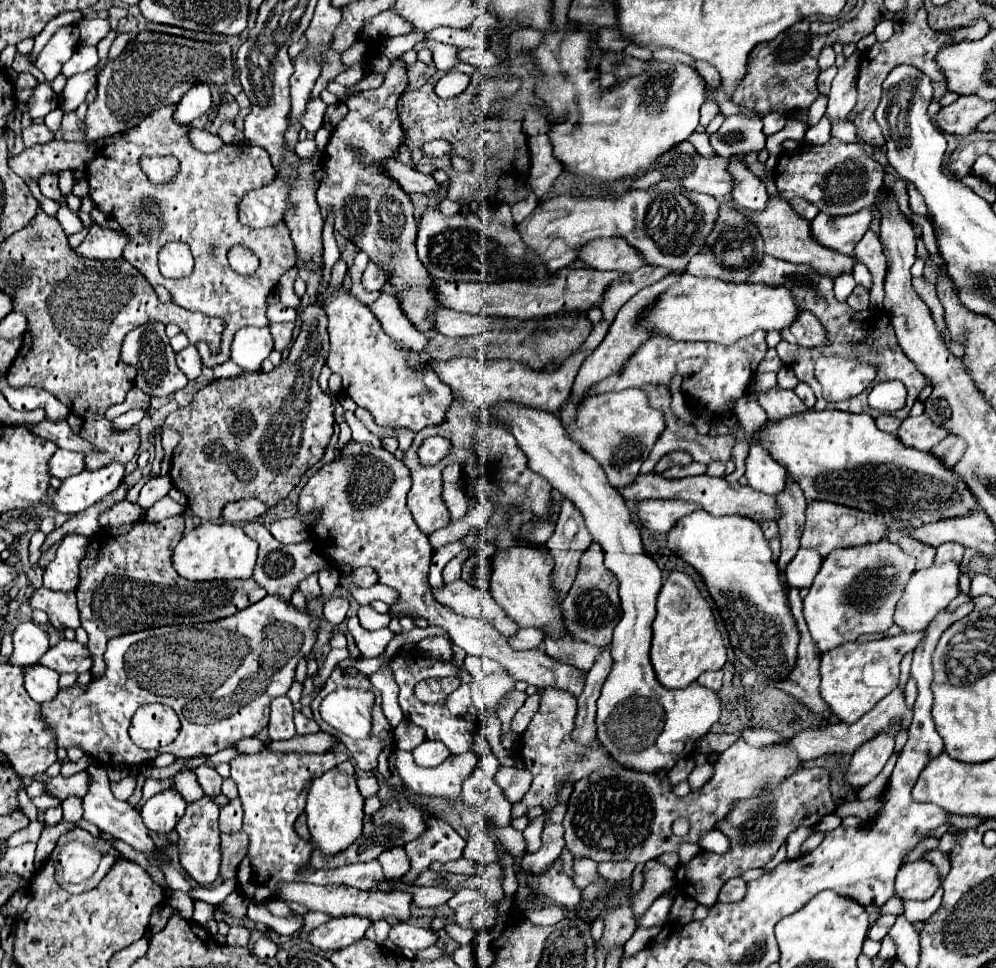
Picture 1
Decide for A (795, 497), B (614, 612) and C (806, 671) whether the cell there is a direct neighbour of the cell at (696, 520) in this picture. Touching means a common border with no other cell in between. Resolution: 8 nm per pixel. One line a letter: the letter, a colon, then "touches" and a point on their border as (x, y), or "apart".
A: touches (778, 569)
B: apart
C: touches (798, 642)

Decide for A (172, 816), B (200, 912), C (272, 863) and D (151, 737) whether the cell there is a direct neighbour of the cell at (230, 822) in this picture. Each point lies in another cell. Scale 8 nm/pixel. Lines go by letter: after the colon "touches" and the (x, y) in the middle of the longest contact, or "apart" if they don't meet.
A: apart
B: apart
C: touches (243, 812)
D: apart

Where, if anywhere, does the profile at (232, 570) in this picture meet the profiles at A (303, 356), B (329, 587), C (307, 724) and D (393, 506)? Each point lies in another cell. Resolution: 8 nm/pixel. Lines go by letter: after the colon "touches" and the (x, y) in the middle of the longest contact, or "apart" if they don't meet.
A: touches (210, 521)
B: apart
C: apart
D: apart

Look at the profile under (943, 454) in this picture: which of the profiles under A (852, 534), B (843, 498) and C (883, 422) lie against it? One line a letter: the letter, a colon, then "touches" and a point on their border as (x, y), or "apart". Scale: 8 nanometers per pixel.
A: apart
B: touches (940, 462)
C: apart

